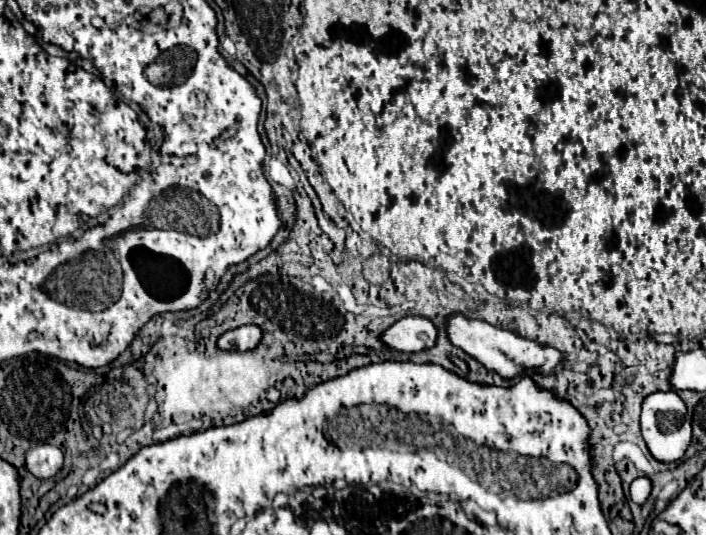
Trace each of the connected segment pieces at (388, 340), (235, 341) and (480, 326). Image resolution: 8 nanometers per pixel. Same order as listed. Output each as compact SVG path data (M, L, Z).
M403 317L381 333L381 341L401 353L417 353L437 343L437 329L425 317Z
M243 325L223 333L217 339L217 347L223 351L249 351L261 341L261 329L257 325Z
M461 313L449 315L445 327L447 327L447 337L455 347L461 347L471 357L477 357L477 361L481 361L489 371L495 371L505 379L511 379L517 373L521 373L523 369L533 369L533 367L539 367L543 373L551 373L557 367L557 363L561 361L561 355L551 347L543 347L535 341L519 337L513 331L497 329L485 321L469 319Z

